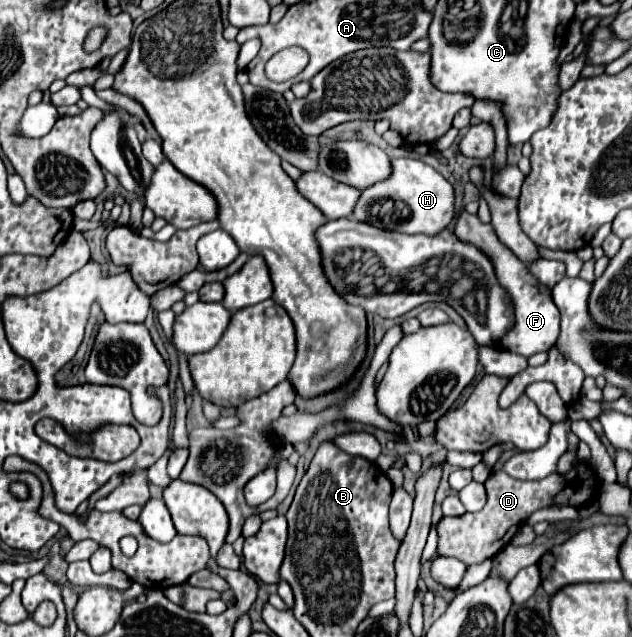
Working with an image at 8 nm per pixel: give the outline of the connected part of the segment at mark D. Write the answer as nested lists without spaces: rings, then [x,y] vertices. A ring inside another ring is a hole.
[[[577,463],[565,475],[555,477],[555,473],[551,473],[549,477],[539,481],[519,481],[503,471],[493,471],[485,481],[485,489],[487,489],[487,503],[481,511],[465,513],[461,517],[441,517],[441,521],[437,523],[437,535],[439,535],[437,555],[457,557],[467,565],[483,563],[493,555],[497,555],[499,549],[511,541],[513,531],[517,531],[517,527],[521,527],[531,517],[531,513],[553,505],[569,505],[579,509],[595,499],[599,485],[589,465]]]

